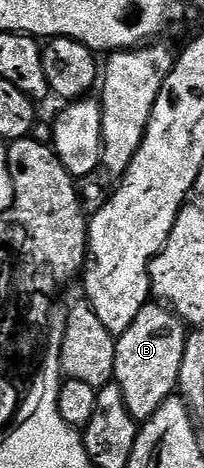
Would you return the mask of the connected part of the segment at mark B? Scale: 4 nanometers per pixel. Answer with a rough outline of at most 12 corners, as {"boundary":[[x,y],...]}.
{"boundary":[[149,304],[116,339],[137,424],[177,393],[185,323]]}

